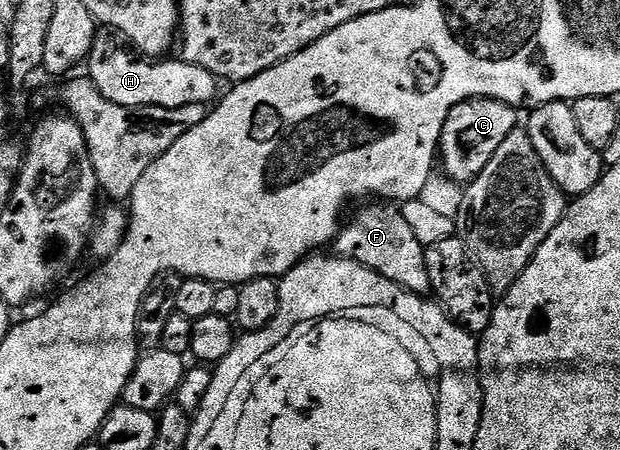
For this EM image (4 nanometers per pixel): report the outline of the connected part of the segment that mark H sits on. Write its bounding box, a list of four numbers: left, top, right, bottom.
[87,26,219,108]

